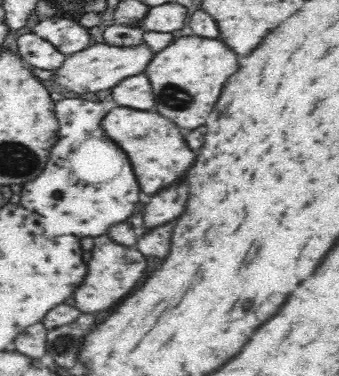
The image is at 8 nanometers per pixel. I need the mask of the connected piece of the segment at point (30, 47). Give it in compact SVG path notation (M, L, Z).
M33 32L19 36L17 42L20 56L30 67L52 71L66 62L67 56L62 51Z

